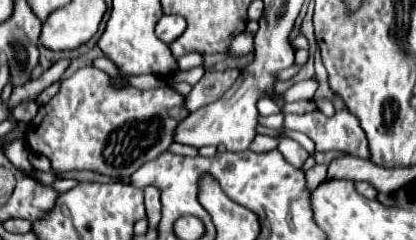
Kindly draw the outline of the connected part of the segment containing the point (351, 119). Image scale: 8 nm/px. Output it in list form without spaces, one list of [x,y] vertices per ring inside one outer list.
[[[319,110],[309,114],[287,114],[283,128],[307,134],[319,152],[339,150],[357,158],[369,158],[367,136],[357,116],[349,110],[337,110],[331,118]]]

